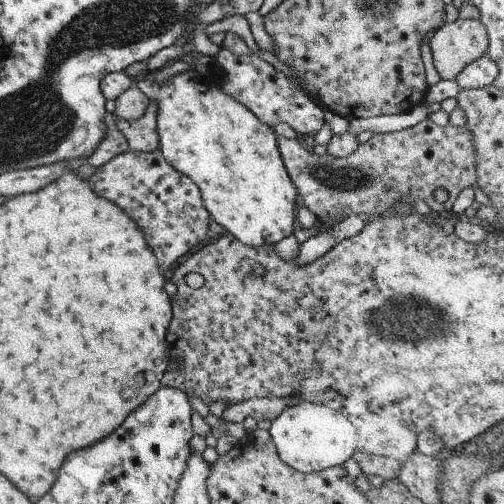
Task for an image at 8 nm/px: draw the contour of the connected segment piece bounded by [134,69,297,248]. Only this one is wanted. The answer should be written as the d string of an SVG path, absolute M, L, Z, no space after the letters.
M193 69L175 74L161 86L155 82L152 75L141 74L135 77L134 82L136 87L157 106L155 128L158 151L169 166L179 174L187 176L197 186L201 202L211 221L218 223L241 244L253 248L263 244L276 244L285 236L293 234L297 190L281 162L276 136L272 129L259 122L246 106L223 94L217 88L214 79L201 77Z

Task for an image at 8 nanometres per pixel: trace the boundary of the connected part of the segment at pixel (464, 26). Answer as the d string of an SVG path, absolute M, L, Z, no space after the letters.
M457 19L443 23L429 35L432 64L441 80L454 79L465 66L487 50L487 32L481 21Z

